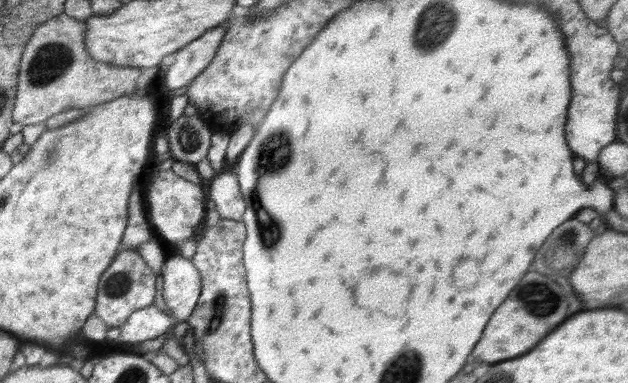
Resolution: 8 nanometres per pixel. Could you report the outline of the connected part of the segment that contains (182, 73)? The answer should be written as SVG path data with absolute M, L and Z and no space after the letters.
M225 20L175 52L175 62L164 76L165 86L168 86L171 92L187 86L209 66L223 41L227 26L228 20Z

